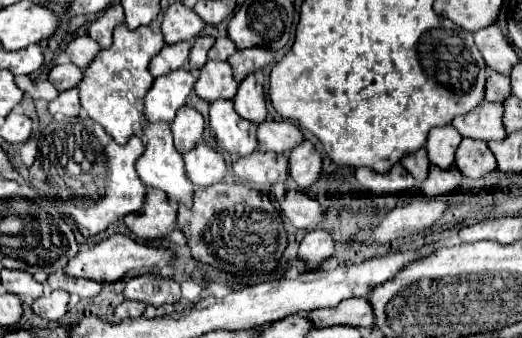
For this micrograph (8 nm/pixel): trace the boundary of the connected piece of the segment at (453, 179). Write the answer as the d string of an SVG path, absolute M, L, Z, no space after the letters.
M430 165L428 177L420 183L420 191L426 197L448 195L448 193L452 193L452 191L456 191L460 187L460 181L462 181L462 175L460 175L460 171L454 165L448 167L448 169Z

